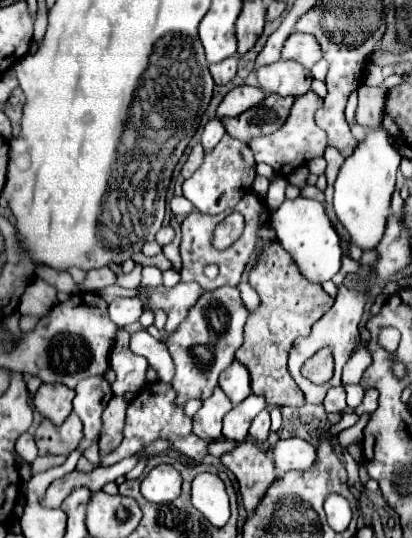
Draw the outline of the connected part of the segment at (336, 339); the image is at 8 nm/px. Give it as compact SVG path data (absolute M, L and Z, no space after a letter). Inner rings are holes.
M340 287L340 293L336 297L336 303L330 307L330 311L326 315L320 317L320 321L314 323L312 327L312 333L308 337L300 337L296 339L296 343L292 345L292 351L290 351L290 357L288 357L288 371L292 375L292 379L296 381L296 385L302 389L302 393L306 395L306 401L308 403L314 403L314 405L320 405L326 391L330 387L334 387L334 383L340 383L340 377L342 377L342 367L346 365L346 361L350 359L352 351L356 349L356 345L360 343L360 331L358 331L358 325L360 325L360 319L364 315L364 305L366 305L366 295L362 295L358 289L352 289L352 287ZM322 347L330 347L332 349L332 355L334 355L334 377L324 383L324 385L314 385L310 383L308 379L302 377L300 373L300 367L304 365L306 359L312 357L317 350Z

